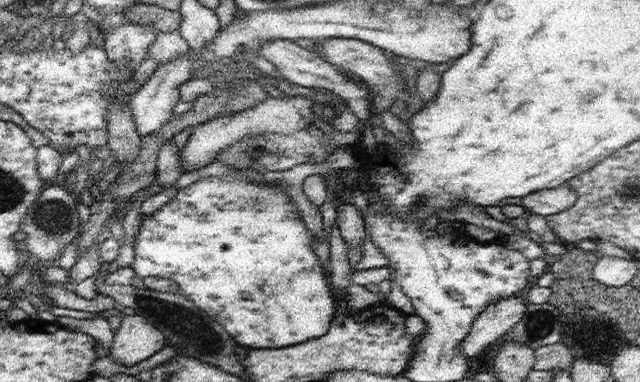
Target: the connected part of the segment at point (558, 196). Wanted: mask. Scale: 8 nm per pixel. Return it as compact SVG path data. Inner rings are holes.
M566 182L550 189L531 192L529 196L521 198L521 204L527 214L535 213L545 217L564 211L573 206L575 201L577 193Z

